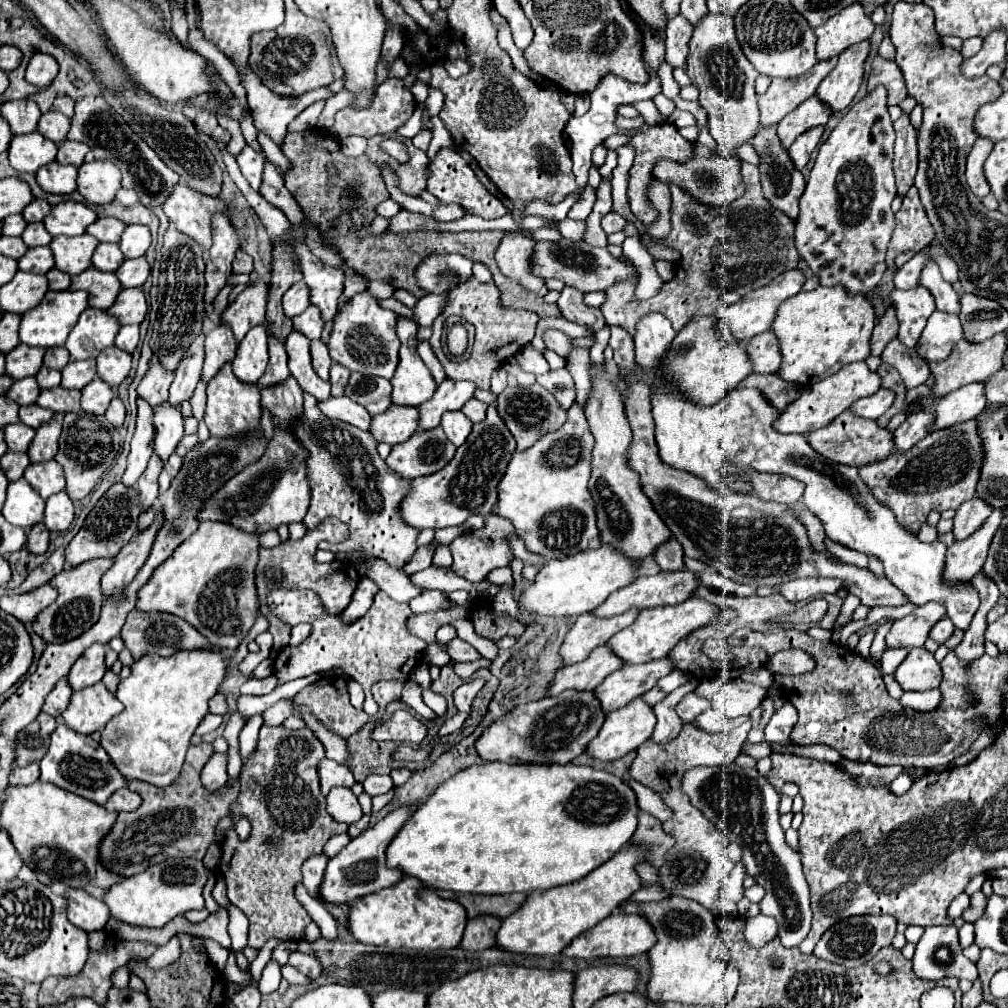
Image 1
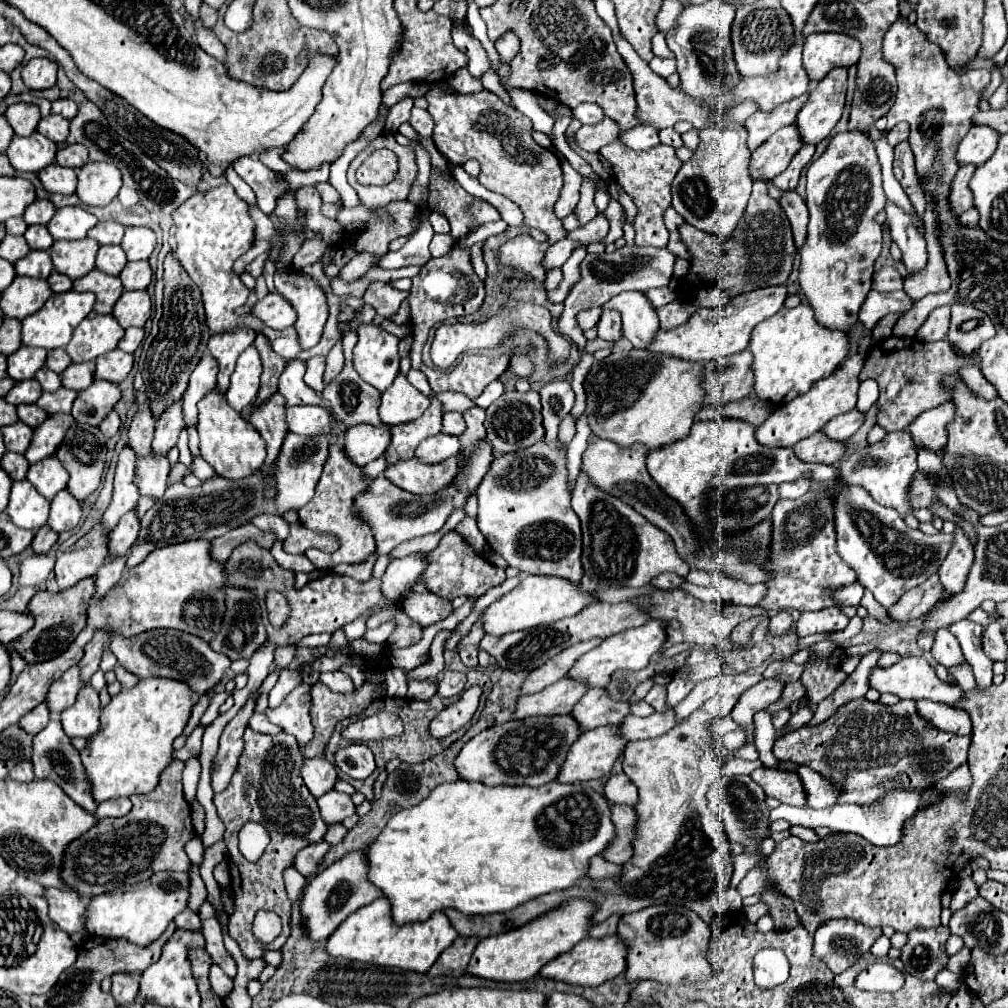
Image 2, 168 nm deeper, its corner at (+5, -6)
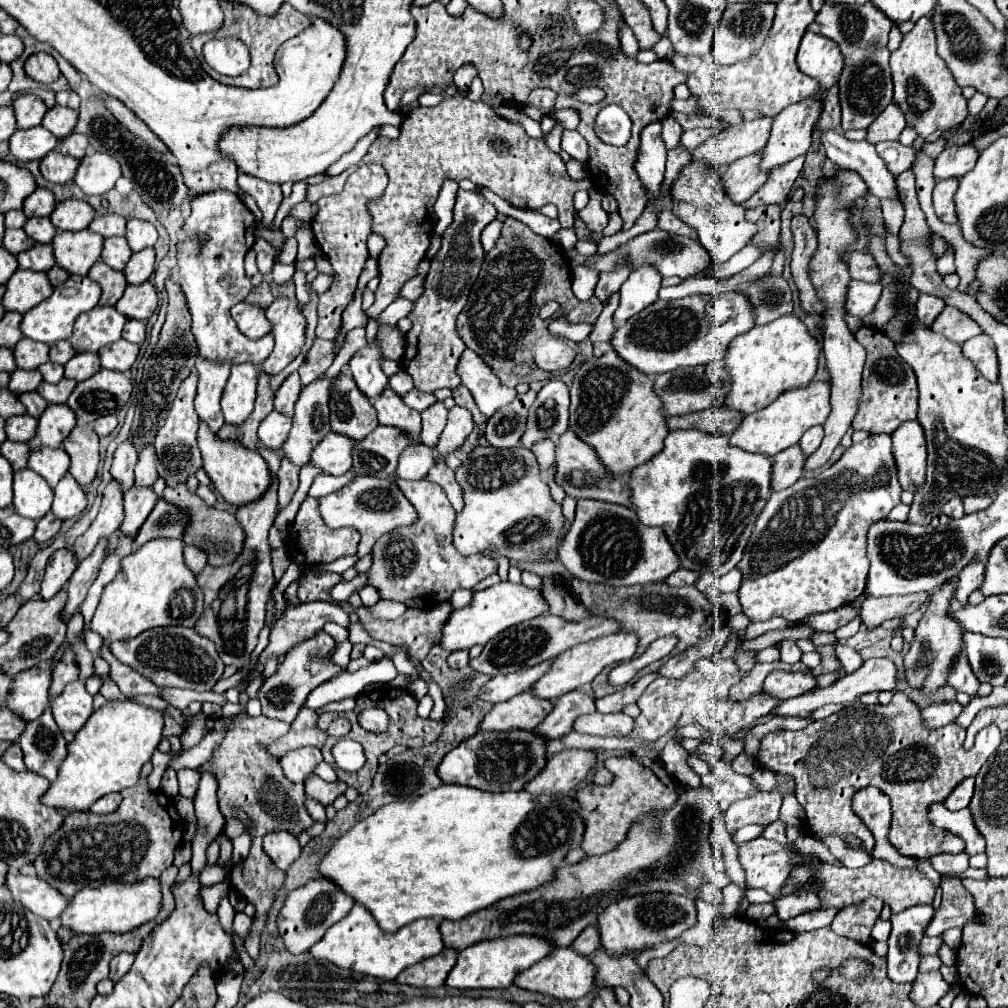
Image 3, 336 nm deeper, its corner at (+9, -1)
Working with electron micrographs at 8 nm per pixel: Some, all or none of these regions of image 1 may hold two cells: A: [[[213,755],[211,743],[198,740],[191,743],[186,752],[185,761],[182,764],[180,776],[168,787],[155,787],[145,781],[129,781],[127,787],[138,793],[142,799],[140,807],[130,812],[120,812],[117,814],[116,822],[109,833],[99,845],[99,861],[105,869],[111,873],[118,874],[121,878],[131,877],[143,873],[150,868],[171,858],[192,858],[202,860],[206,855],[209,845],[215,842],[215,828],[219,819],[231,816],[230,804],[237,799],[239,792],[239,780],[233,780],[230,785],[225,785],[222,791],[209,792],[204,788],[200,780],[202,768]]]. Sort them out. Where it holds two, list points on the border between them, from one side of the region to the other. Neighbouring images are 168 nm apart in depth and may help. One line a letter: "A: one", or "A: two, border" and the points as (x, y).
A: one

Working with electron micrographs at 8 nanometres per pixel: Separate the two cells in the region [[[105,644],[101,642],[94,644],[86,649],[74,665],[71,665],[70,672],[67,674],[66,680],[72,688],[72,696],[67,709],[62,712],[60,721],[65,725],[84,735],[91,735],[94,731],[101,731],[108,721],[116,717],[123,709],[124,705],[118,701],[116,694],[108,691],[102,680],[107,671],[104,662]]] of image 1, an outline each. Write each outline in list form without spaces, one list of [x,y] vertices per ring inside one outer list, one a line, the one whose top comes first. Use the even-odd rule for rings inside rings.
[[[101,642],[94,644],[86,649],[86,652],[74,662],[74,665],[71,665],[66,680],[68,680],[73,692],[90,687],[104,678],[107,671],[104,662],[104,649],[105,644],[101,644]]]
[[[101,680],[78,692],[72,692],[60,721],[77,733],[91,735],[94,731],[101,731],[123,709],[124,705],[118,701],[116,694],[108,691]]]

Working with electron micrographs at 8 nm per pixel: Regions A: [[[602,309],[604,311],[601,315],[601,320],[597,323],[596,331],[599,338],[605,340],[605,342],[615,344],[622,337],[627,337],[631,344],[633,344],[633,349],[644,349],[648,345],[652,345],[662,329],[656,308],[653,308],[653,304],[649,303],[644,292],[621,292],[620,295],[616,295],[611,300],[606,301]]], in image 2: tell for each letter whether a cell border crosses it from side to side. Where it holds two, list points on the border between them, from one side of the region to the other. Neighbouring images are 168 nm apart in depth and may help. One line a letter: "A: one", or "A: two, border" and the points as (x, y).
A: two, border (604, 310), (614, 309), (619, 313), (622, 334), (624, 336)

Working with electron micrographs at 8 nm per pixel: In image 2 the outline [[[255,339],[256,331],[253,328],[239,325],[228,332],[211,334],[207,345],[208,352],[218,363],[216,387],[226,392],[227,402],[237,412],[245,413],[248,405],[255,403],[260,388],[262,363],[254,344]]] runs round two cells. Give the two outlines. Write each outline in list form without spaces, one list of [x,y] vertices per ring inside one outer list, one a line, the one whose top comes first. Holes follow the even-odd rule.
[[[248,326],[233,328],[231,331],[211,334],[207,345],[208,352],[217,359],[218,375],[216,387],[227,392],[230,377],[235,370],[236,362],[249,345],[254,344],[256,331]]]
[[[251,344],[239,355],[226,392],[227,402],[237,412],[245,413],[248,405],[255,403],[260,388],[261,373],[259,350],[255,344]]]

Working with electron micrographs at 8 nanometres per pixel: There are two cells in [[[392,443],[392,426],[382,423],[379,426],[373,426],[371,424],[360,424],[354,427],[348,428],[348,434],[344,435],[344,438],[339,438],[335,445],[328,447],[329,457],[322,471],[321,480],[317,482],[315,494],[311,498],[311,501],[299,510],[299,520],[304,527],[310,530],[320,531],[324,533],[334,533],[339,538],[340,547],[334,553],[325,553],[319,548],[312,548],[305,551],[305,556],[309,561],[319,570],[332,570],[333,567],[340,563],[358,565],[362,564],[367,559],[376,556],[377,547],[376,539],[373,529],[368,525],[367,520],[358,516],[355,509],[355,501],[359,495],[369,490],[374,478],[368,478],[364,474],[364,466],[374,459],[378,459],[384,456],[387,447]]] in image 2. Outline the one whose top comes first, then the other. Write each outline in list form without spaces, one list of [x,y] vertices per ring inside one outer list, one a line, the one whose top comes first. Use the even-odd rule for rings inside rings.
[[[382,423],[379,426],[360,424],[348,428],[344,435],[344,449],[357,465],[365,466],[370,461],[384,456],[392,443],[392,426]]]
[[[339,438],[335,445],[328,447],[329,457],[322,471],[321,480],[317,482],[315,494],[311,501],[299,510],[299,520],[304,527],[324,533],[334,533],[339,538],[340,547],[334,553],[325,553],[319,548],[305,551],[305,556],[319,570],[332,570],[340,563],[358,565],[376,556],[377,547],[373,529],[367,520],[358,516],[355,501],[359,495],[369,490],[374,478],[364,474],[364,466],[357,465],[347,455],[344,440]]]

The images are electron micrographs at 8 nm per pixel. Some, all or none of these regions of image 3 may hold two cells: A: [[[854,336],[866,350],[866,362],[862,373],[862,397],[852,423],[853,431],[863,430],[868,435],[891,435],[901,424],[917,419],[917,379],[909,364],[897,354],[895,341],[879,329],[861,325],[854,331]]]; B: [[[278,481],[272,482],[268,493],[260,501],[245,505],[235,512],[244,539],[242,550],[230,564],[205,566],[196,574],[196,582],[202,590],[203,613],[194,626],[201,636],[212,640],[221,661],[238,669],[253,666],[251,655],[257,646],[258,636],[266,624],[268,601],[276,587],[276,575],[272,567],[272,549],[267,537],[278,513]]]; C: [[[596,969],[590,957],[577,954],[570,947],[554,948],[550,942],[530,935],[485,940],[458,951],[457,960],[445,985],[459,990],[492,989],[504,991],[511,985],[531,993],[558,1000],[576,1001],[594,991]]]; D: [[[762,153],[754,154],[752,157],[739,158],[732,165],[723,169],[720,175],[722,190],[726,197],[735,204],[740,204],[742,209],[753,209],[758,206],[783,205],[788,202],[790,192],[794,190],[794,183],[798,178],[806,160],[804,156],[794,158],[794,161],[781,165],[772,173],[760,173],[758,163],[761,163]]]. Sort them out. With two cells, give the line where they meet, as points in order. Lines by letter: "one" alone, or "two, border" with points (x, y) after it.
A: one
B: one
C: two, border (554, 949), (551, 949), (540, 959), (523, 969), (513, 979), (513, 984)
D: two, border (768, 173), (766, 179), (759, 187), (740, 204)

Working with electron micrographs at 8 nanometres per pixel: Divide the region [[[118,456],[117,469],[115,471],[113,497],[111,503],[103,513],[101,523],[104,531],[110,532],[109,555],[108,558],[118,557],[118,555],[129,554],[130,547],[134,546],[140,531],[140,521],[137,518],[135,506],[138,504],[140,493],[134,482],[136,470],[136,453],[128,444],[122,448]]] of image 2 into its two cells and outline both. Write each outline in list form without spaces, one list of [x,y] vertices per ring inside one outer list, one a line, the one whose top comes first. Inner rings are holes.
[[[128,444],[122,449],[118,456],[119,461],[114,476],[113,497],[100,521],[106,532],[112,532],[123,515],[135,508],[140,496],[134,482],[137,461],[135,450]]]
[[[135,508],[128,511],[120,519],[118,525],[110,532],[108,558],[129,554],[130,547],[134,546],[140,531],[140,521]]]

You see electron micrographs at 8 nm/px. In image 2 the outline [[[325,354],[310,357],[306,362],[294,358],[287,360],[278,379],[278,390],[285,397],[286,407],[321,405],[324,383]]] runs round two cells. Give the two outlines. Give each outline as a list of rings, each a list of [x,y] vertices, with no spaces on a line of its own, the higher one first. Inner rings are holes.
[[[325,354],[310,357],[306,361],[306,372],[304,376],[305,383],[316,393],[322,394],[326,387],[324,383],[324,369],[326,366]]]
[[[294,358],[287,360],[278,379],[278,390],[285,397],[286,407],[302,405],[321,405],[321,394],[310,389],[305,383],[306,362]]]

